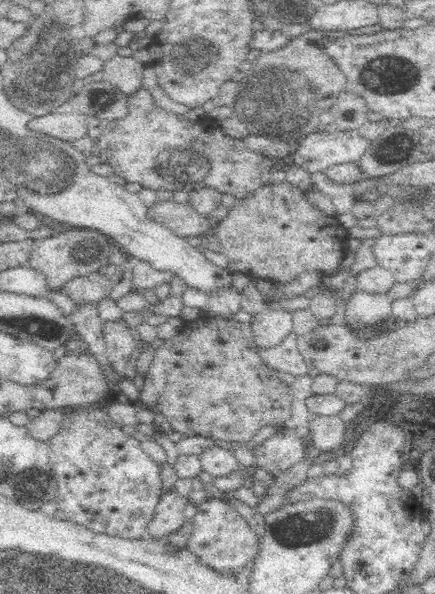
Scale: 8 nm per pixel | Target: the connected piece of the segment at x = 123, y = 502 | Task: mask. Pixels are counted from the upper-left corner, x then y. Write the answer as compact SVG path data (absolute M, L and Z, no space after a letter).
M101 406L75 408L73 414L63 414L63 416L64 418L59 432L57 432L57 434L47 442L50 463L52 464L52 470L54 471L57 480L56 495L53 499L55 503L57 503L59 511L62 511L70 521L81 524L97 534L115 535L124 539L139 539L145 537L155 507L159 502L160 496L165 491L161 485L161 467L159 467L159 463L153 461L153 459L151 459L151 457L141 449L141 442L139 440L135 439L133 435L125 433L122 430L121 425L111 421L109 414L107 414L105 409Z

